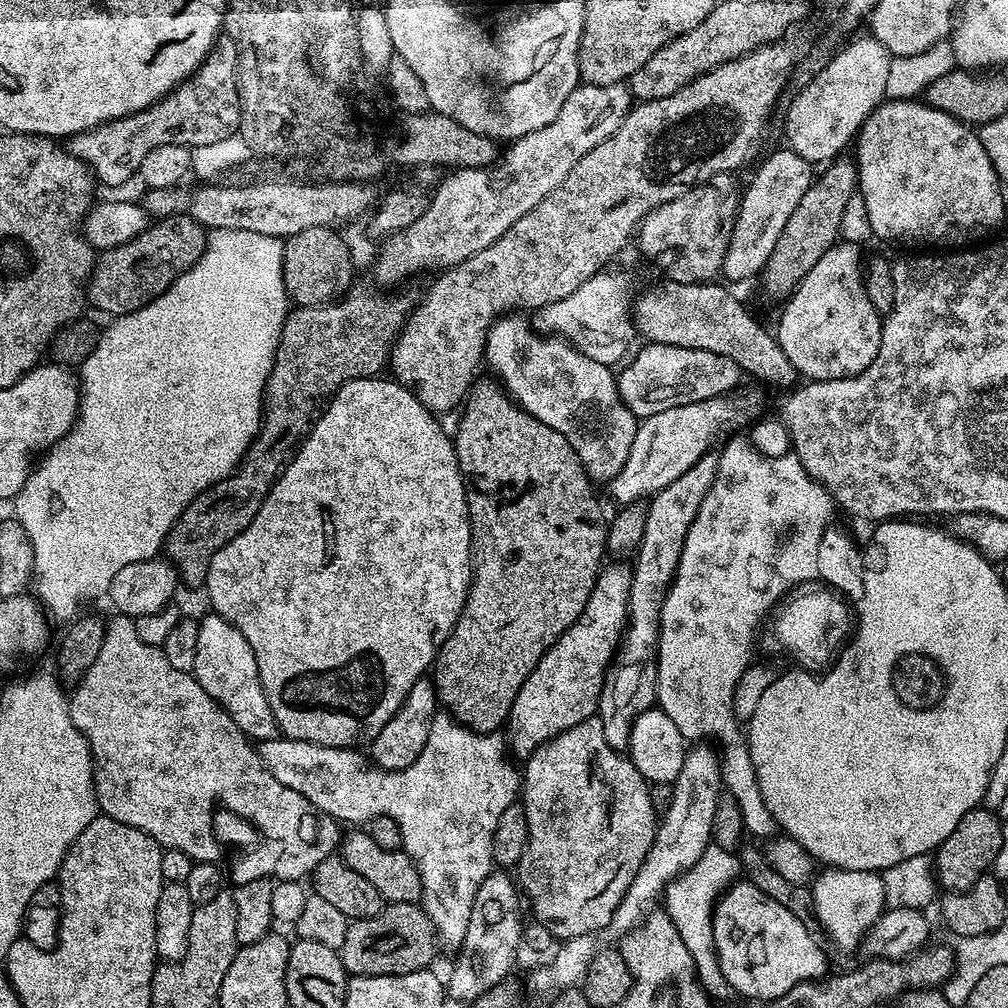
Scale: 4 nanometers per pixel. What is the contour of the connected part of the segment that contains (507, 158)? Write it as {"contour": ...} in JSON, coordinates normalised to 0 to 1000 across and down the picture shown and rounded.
{"contour":[[[578,81],[572,83],[565,97],[558,101],[558,109],[554,109],[554,117],[526,133],[522,133],[517,139],[509,139],[499,148],[498,154],[486,167],[454,167],[447,170],[444,176],[433,187],[433,191],[428,191],[423,212],[415,216],[415,220],[403,224],[403,228],[392,230],[391,233],[384,235],[377,246],[377,251],[373,254],[373,278],[378,287],[389,288],[392,282],[397,282],[401,277],[405,278],[408,274],[413,274],[416,270],[425,270],[428,266],[439,268],[448,266],[454,260],[462,260],[474,248],[482,248],[486,240],[494,240],[518,212],[530,208],[565,169],[569,169],[569,161],[573,157],[581,157],[589,145],[601,141],[613,125],[623,116],[624,111],[629,106],[629,96],[623,90],[622,82],[606,83],[605,85],[589,85]]]}

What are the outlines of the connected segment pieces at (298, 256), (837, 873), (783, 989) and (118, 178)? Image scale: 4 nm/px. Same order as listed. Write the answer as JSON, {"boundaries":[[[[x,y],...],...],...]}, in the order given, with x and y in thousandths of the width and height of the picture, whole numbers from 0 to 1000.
{"boundaries":[[[[311,224],[282,238],[282,283],[291,303],[312,306],[314,302],[327,302],[350,285],[349,254],[333,230],[336,229],[330,225]]],[[[818,860],[816,864],[817,866],[804,877],[809,916],[813,916],[821,924],[827,939],[834,940],[837,944],[849,944],[861,923],[868,919],[879,904],[876,868],[871,865],[823,860]]],[[[727,875],[722,878],[718,888],[710,894],[706,918],[714,961],[716,966],[720,966],[720,974],[724,974],[727,985],[734,987],[735,984],[746,992],[770,992],[773,988],[775,991],[781,989],[788,978],[809,973],[822,963],[821,952],[813,935],[806,930],[806,921],[789,910],[775,895],[768,894],[744,876]]],[[[225,34],[219,35],[214,45],[202,59],[202,64],[191,73],[188,79],[176,83],[174,89],[167,91],[157,101],[153,101],[145,109],[122,115],[90,127],[87,131],[79,131],[75,135],[68,135],[65,146],[73,157],[77,157],[91,168],[94,178],[109,186],[115,187],[126,181],[130,175],[134,176],[141,165],[141,157],[153,149],[153,145],[166,143],[186,143],[188,147],[208,145],[212,141],[220,141],[220,137],[235,134],[238,129],[238,94],[234,88],[234,43]]]]}

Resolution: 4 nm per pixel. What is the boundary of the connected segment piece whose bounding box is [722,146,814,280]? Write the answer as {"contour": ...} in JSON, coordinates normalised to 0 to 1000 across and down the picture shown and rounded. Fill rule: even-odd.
{"contour":[[[783,146],[775,147],[775,151],[766,151],[753,160],[754,168],[747,173],[746,180],[742,187],[740,183],[734,195],[734,205],[722,233],[722,247],[716,267],[717,273],[722,273],[726,278],[742,278],[745,274],[753,275],[757,271],[784,212],[788,212],[796,192],[800,192],[800,188],[806,184],[807,164]]]}

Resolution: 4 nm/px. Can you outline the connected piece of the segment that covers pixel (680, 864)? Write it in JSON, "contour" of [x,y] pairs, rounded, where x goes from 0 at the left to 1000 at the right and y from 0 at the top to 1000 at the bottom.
{"contour":[[[694,736],[682,743],[677,764],[674,765],[671,774],[666,777],[665,800],[654,811],[649,835],[633,863],[633,867],[629,867],[629,875],[625,875],[625,883],[621,883],[613,903],[609,903],[609,911],[603,917],[602,924],[604,926],[608,925],[608,930],[614,931],[622,925],[629,924],[643,910],[644,905],[656,896],[664,877],[671,870],[676,869],[688,855],[692,855],[692,851],[696,851],[696,847],[700,844],[702,838],[707,836],[710,803],[716,797],[716,775],[714,772],[714,747],[709,741],[706,741],[707,743],[701,741],[706,740]]]}

